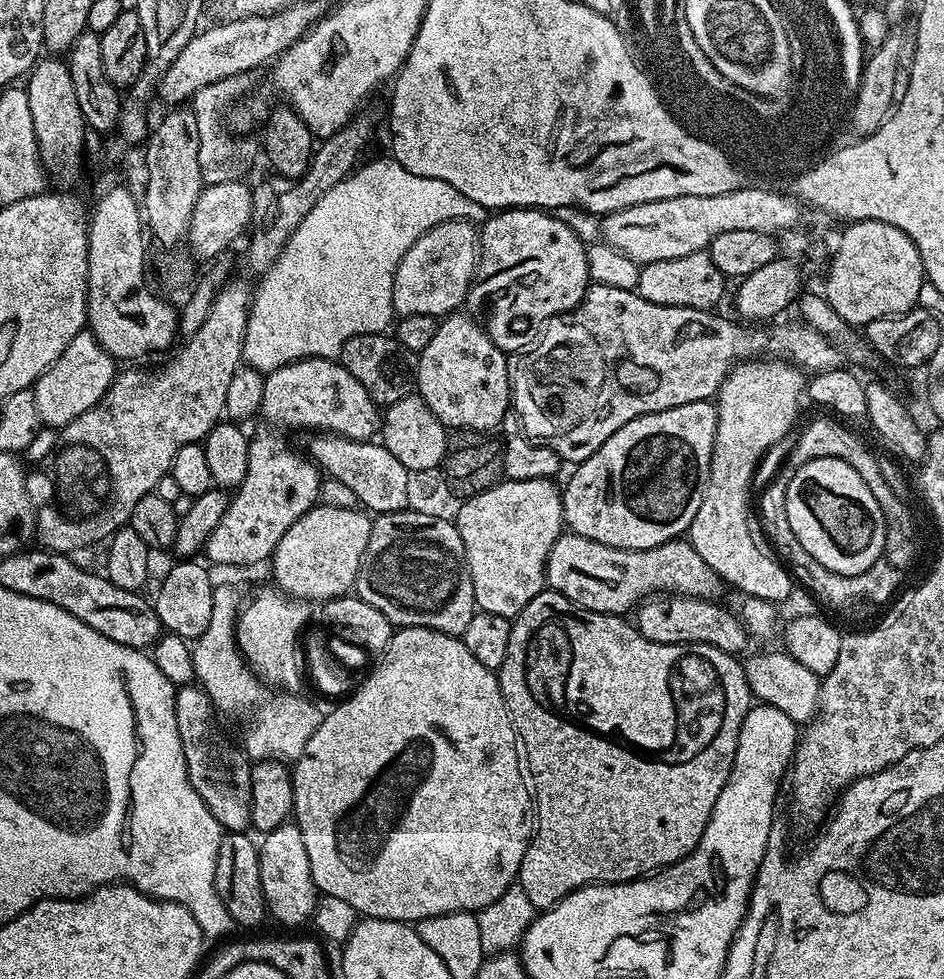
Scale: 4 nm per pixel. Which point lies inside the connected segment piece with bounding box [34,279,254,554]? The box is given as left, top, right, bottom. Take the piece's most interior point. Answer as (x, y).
(107, 459)

